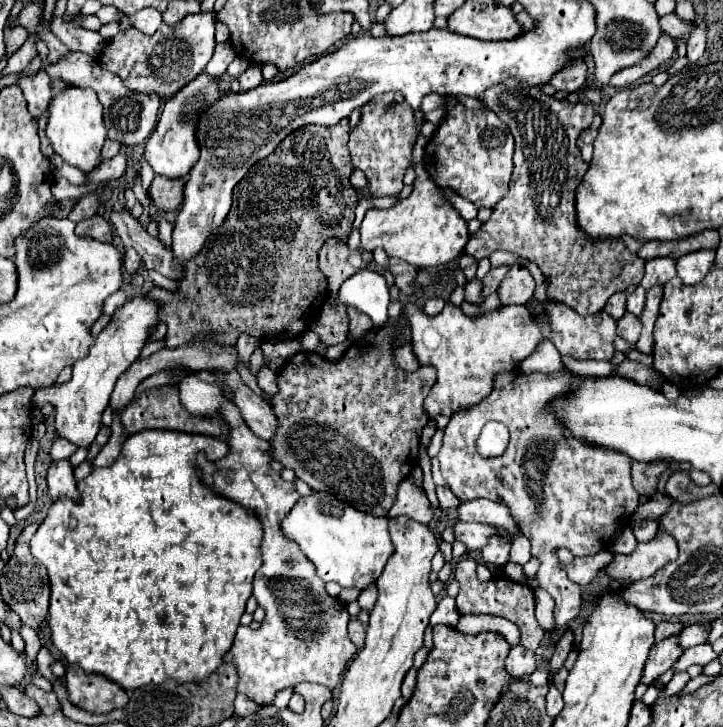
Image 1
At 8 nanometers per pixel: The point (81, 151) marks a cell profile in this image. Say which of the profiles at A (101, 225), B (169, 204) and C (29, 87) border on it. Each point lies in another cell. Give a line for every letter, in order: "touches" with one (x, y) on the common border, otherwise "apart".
A: apart
B: apart
C: touches (48, 103)

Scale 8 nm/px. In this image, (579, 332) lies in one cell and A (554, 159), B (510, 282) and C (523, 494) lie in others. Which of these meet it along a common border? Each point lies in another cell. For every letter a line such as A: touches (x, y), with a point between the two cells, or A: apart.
A: touches (574, 309)
B: touches (514, 304)
C: touches (481, 400)

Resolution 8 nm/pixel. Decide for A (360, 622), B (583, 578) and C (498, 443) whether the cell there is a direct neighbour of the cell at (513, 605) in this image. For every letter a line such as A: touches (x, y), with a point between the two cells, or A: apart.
A: apart
B: apart
C: apart

